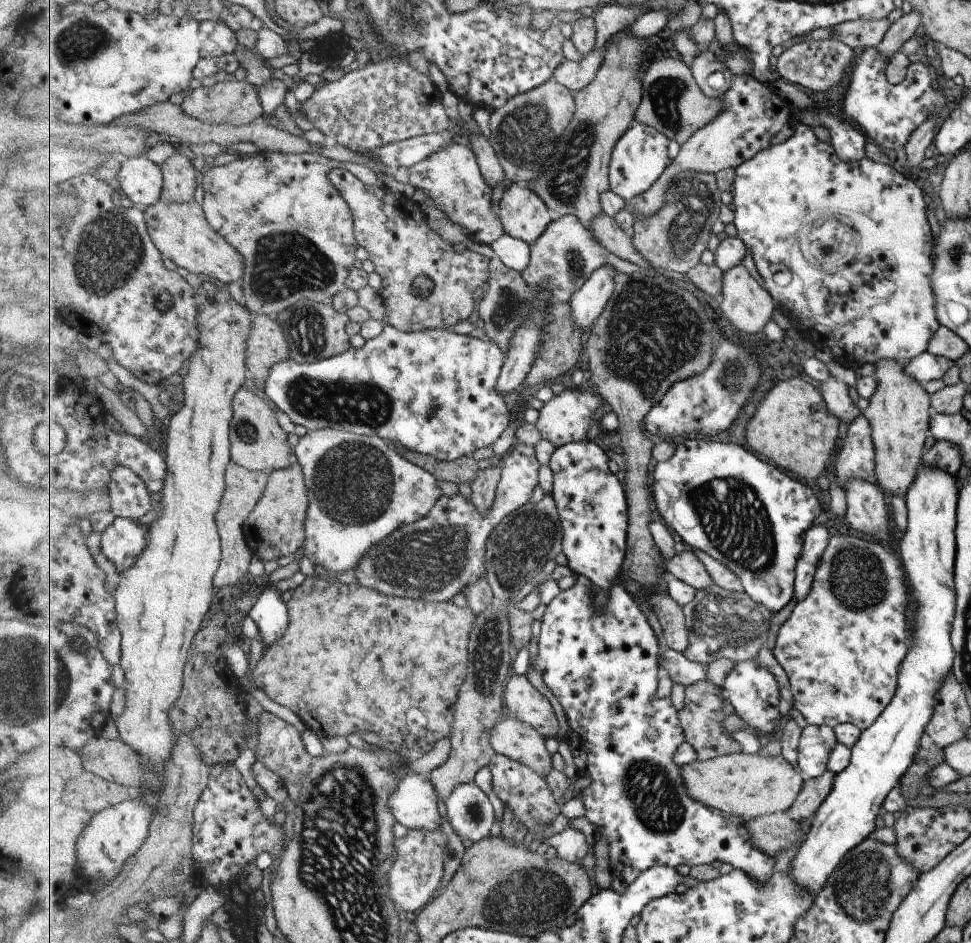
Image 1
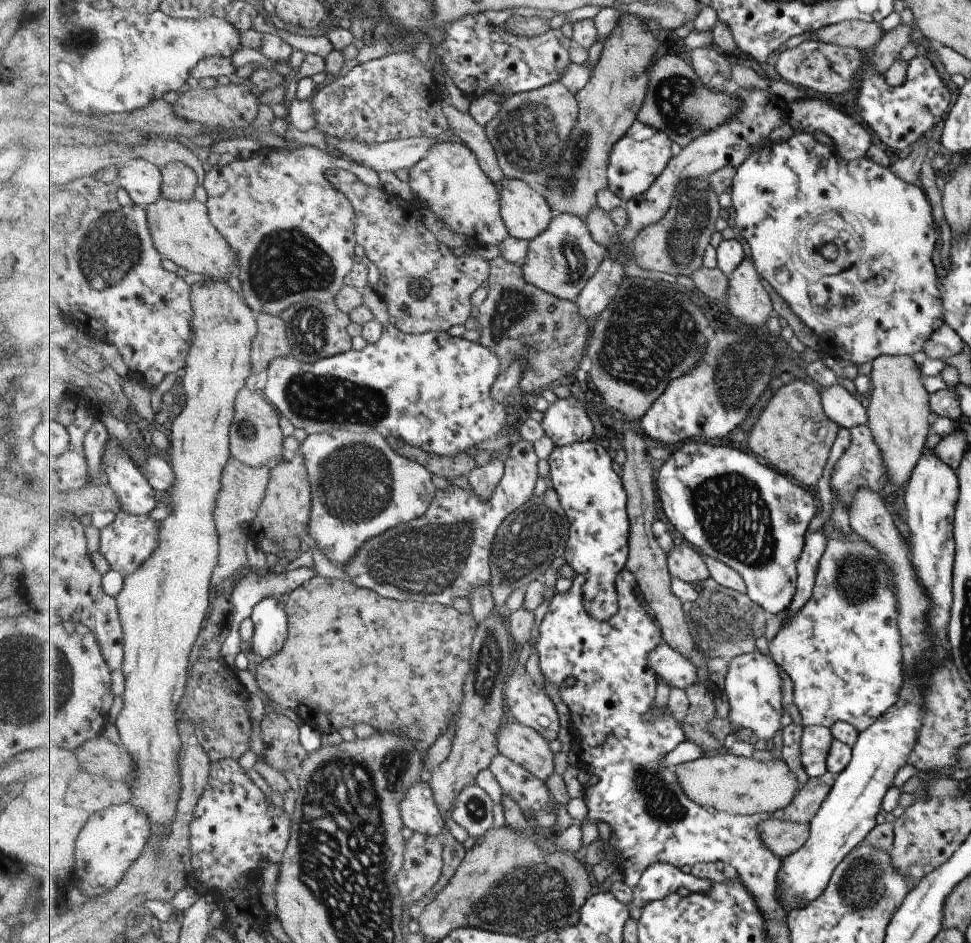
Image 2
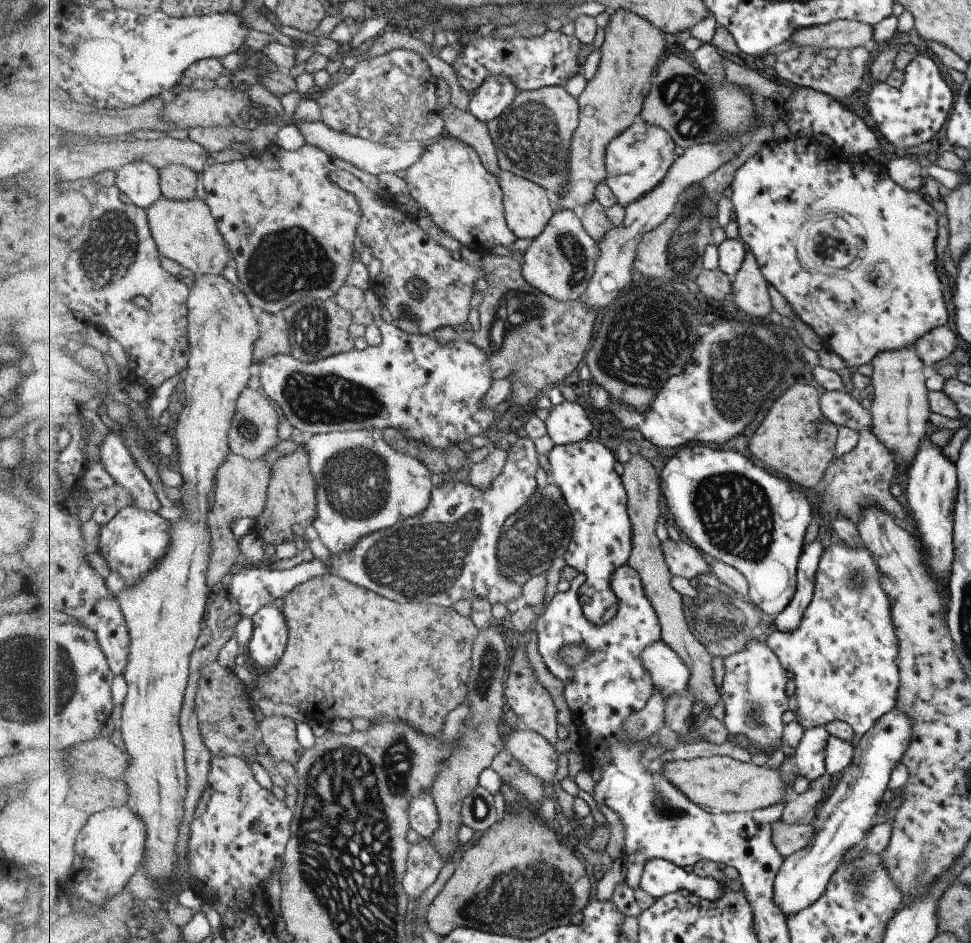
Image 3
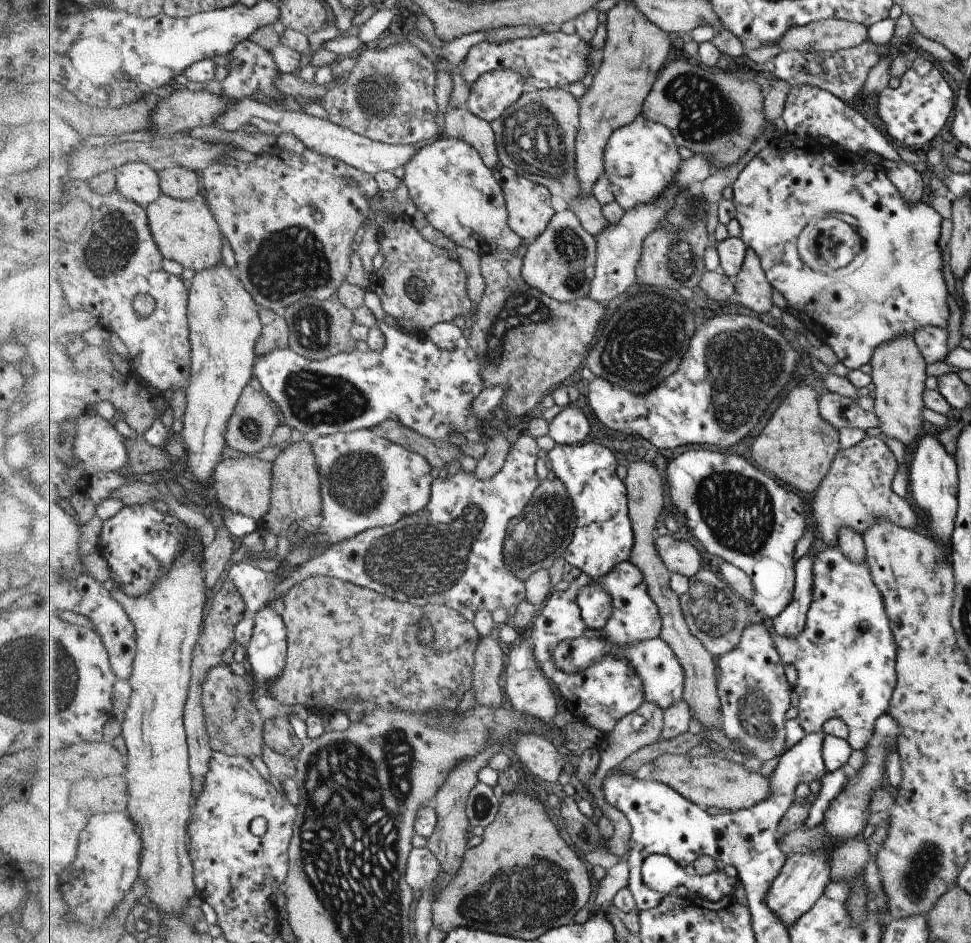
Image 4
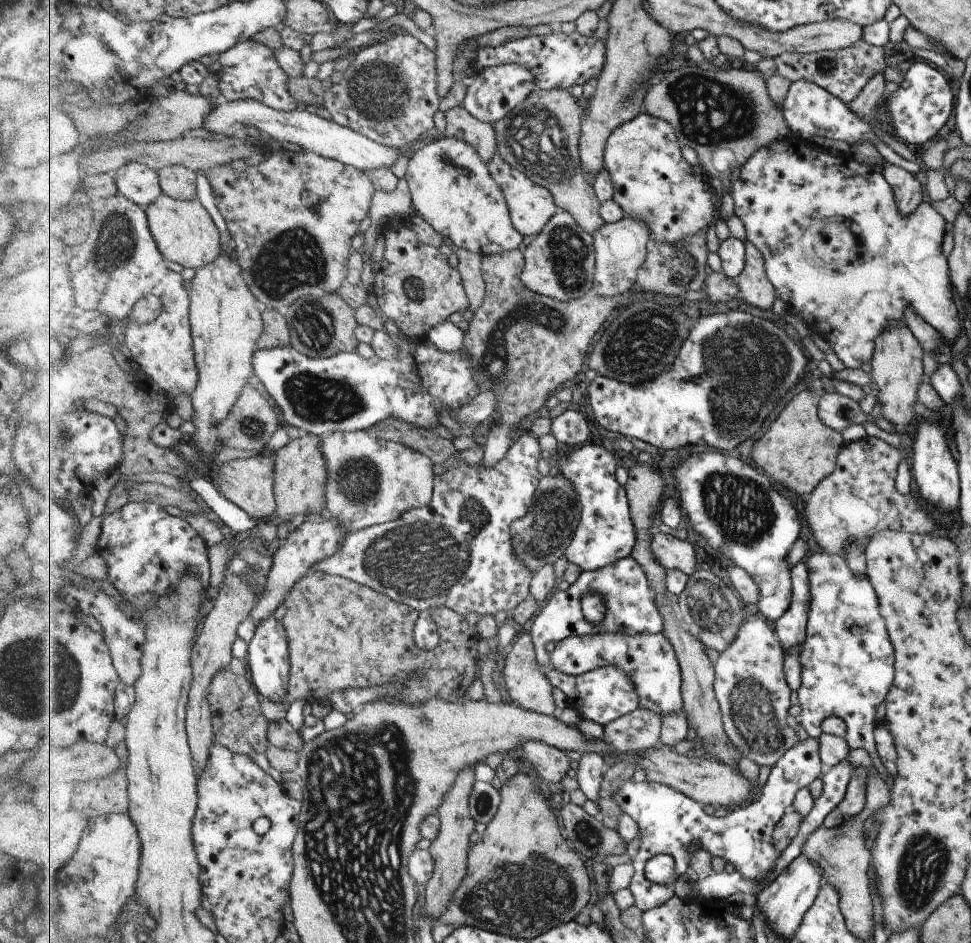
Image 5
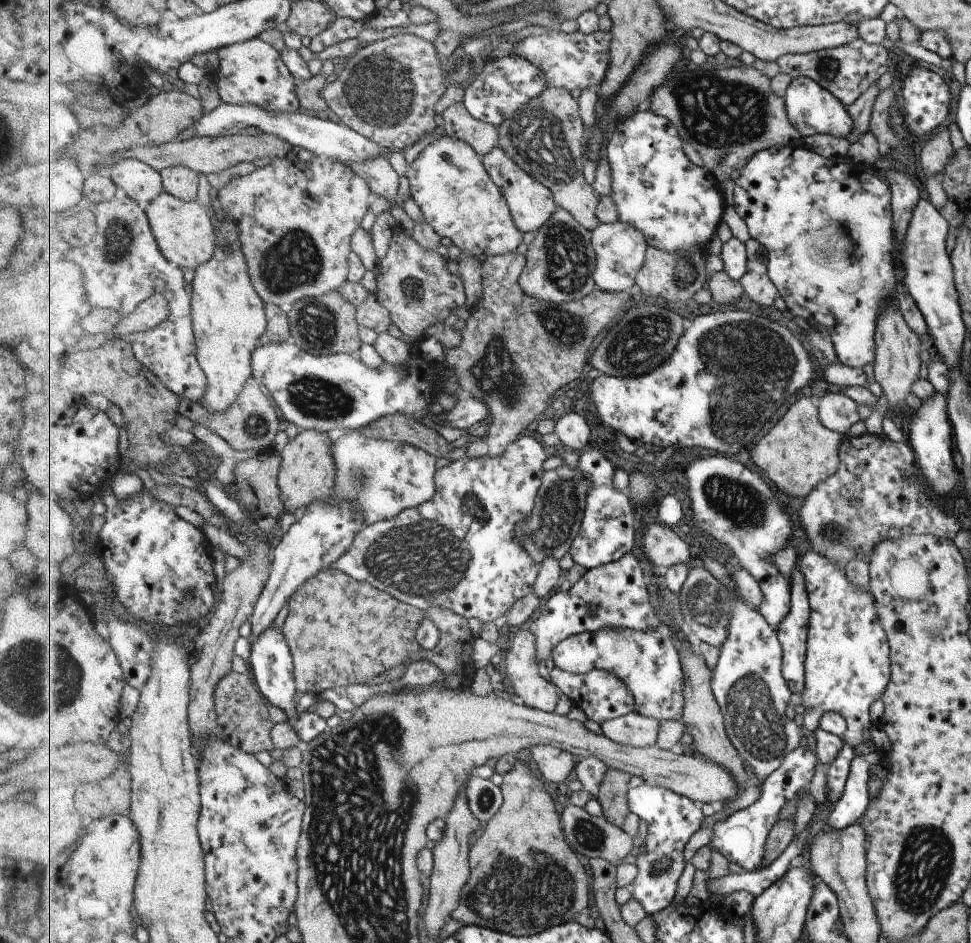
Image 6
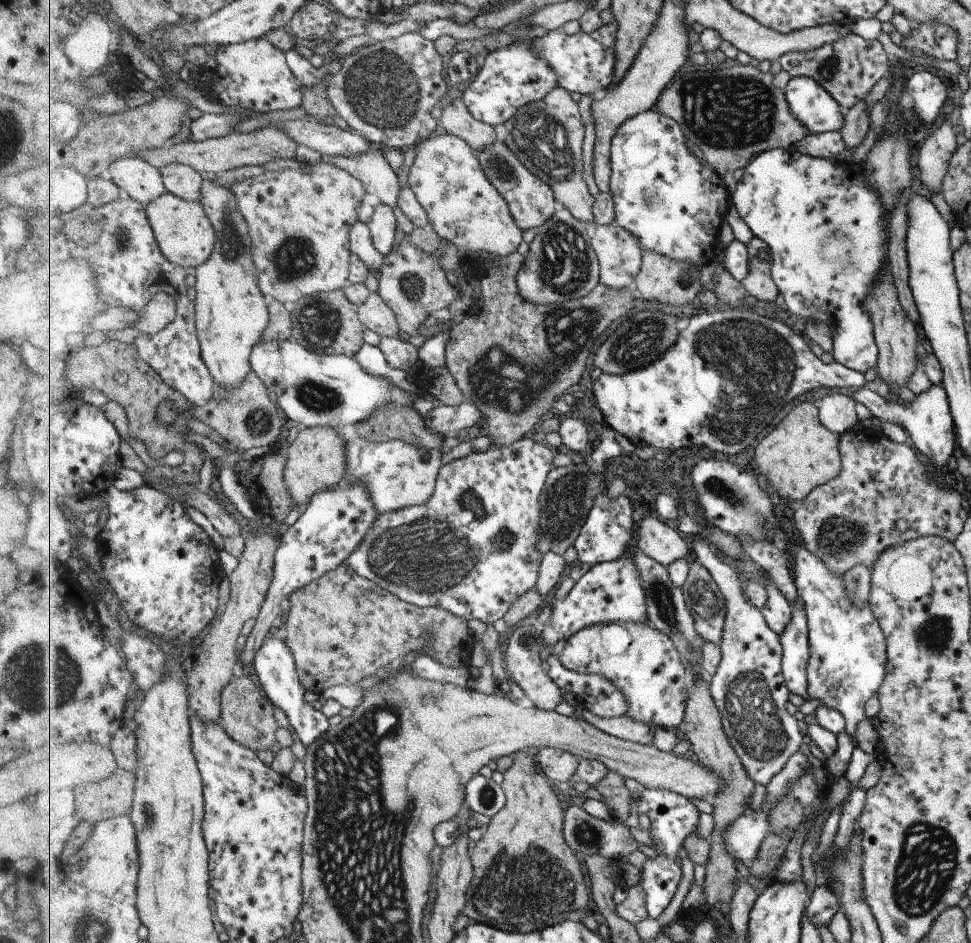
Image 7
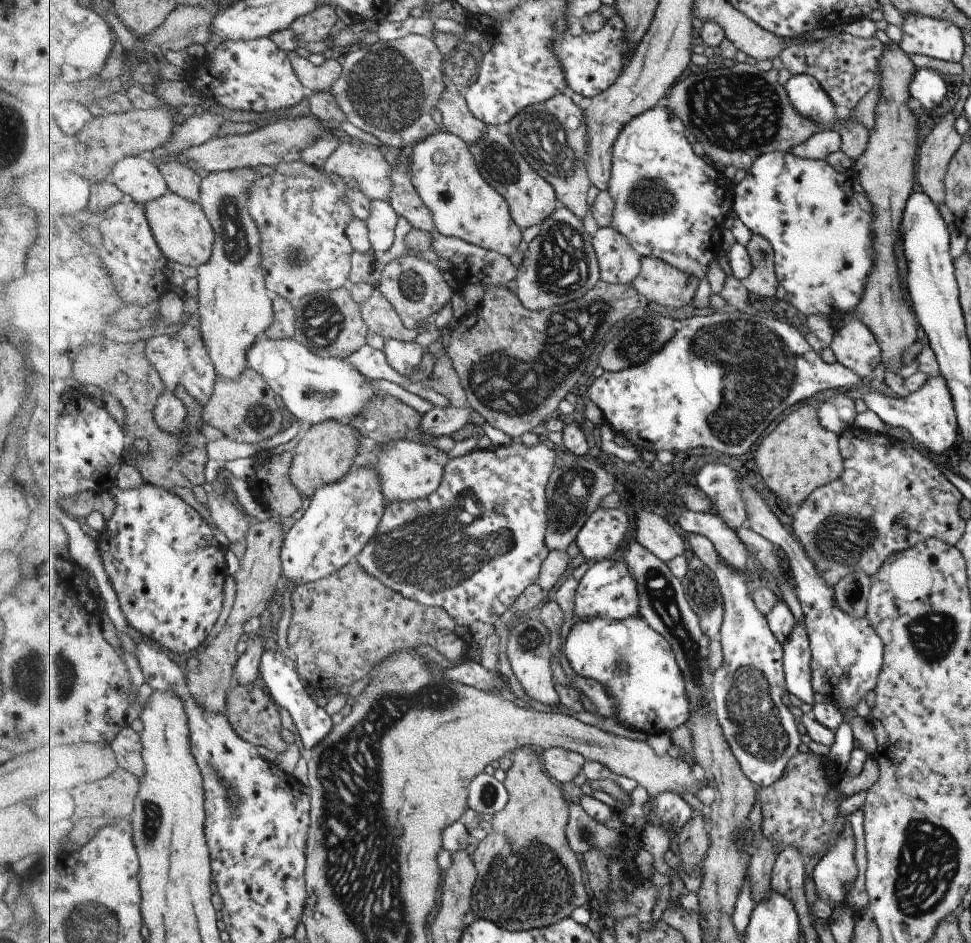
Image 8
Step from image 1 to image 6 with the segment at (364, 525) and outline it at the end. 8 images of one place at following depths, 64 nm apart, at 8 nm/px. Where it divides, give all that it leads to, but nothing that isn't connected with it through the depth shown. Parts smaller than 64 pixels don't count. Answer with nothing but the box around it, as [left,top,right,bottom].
[331,430,437,525]

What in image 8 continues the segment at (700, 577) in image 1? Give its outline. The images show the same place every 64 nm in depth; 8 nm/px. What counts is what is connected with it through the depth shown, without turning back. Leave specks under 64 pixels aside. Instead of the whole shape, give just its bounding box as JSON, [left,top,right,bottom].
[636,510,687,564]

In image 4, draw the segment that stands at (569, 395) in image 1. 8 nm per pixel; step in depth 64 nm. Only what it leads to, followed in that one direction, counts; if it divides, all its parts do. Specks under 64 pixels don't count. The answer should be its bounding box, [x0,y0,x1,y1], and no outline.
[550,404,591,445]

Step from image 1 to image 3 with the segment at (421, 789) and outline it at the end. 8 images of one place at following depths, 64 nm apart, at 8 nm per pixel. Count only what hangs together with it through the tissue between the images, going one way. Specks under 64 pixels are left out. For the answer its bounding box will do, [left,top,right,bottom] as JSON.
[409,792,440,838]

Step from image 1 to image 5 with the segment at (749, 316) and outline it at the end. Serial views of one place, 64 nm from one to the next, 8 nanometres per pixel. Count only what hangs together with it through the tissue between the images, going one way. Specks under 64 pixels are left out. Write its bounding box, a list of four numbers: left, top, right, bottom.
[733,241,778,310]

